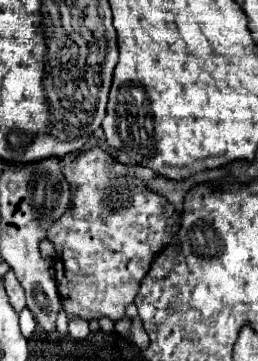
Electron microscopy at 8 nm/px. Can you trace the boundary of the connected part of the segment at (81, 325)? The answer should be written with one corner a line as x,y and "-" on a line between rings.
74,318
68,322
68,328
70,328
70,336
74,340
84,340
88,334
90,334
90,328
88,328
88,322
82,320
82,318

